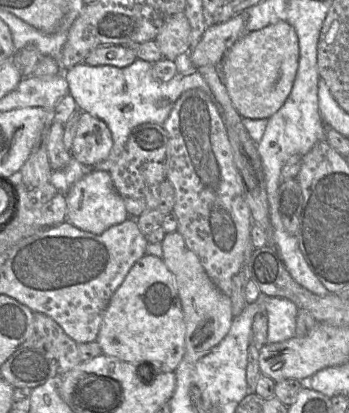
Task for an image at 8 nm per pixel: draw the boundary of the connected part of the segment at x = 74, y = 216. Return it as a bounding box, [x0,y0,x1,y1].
[66,171,128,234]

